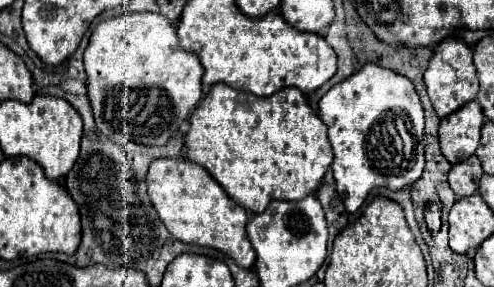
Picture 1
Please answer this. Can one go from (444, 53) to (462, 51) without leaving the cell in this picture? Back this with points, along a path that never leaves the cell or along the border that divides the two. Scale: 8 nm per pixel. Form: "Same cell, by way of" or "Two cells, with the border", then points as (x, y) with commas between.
Same cell, by way of (460, 47)

